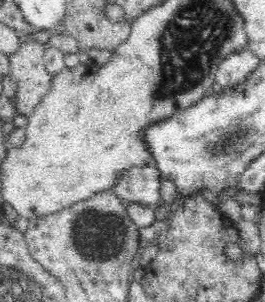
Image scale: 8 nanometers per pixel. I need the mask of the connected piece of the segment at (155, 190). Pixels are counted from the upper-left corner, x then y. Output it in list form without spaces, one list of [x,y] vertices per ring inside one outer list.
[[[155,164],[122,172],[113,192],[127,203],[159,204],[162,175]]]

